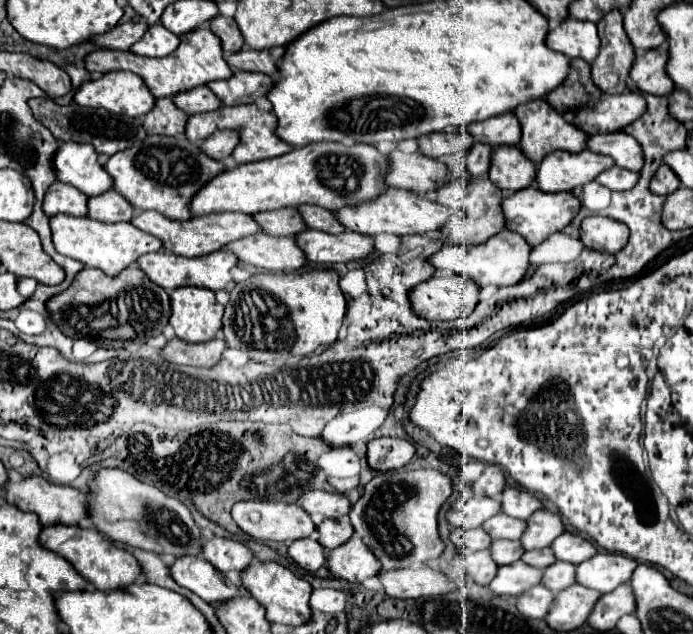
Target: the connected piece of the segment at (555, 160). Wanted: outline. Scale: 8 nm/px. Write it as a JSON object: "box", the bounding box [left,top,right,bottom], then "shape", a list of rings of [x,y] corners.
{"box":[536,150,614,192],"shape":[[[590,150],[578,154],[552,152],[540,164],[536,172],[536,186],[542,192],[564,192],[592,182],[600,172],[614,166],[614,160]]]}

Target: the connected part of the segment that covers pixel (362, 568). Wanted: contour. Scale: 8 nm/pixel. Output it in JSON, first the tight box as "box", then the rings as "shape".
{"box":[328,536,382,584],"shape":[[[356,536],[342,544],[342,548],[328,552],[328,566],[332,574],[352,584],[360,584],[366,578],[378,576],[382,570],[382,564],[376,560],[376,556]]]}

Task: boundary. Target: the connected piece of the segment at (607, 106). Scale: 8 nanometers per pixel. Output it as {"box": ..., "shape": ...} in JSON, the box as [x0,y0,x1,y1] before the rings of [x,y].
{"box":[574,92,646,134],"shape":[[[624,92],[624,94],[602,94],[602,100],[598,102],[598,106],[594,108],[582,108],[576,112],[574,116],[574,124],[578,128],[582,128],[584,132],[592,134],[612,134],[612,132],[620,132],[622,128],[626,128],[628,124],[632,124],[634,120],[638,120],[642,114],[646,112],[646,100],[642,98],[640,92]]]}

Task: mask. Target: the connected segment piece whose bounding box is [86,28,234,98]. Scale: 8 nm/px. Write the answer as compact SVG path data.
M198 28L198 32L188 32L188 36L182 36L182 44L176 52L172 52L166 58L144 58L132 52L122 50L98 50L86 56L86 68L94 74L106 74L114 70L128 70L144 78L146 86L156 98L176 96L180 92L192 90L196 86L204 86L214 80L228 80L232 78L232 68L226 64L222 56L222 42L210 28Z

